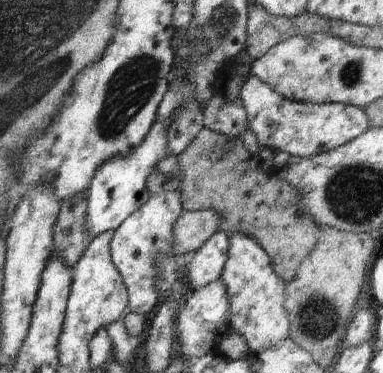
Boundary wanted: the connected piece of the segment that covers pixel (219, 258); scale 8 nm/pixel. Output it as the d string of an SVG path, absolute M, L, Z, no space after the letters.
M219 230L213 233L213 236L210 236L209 240L206 240L199 250L195 251L192 262L187 265L187 284L191 286L192 290L199 290L221 278L230 249L229 239L229 236Z

